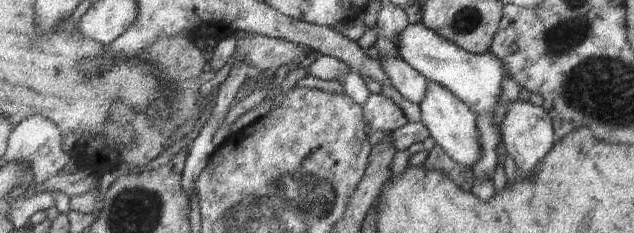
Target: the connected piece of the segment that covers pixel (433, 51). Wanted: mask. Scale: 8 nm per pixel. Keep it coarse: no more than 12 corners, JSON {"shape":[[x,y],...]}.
{"shape":[[421,22],[396,42],[401,60],[476,114],[493,113],[506,65]]}

